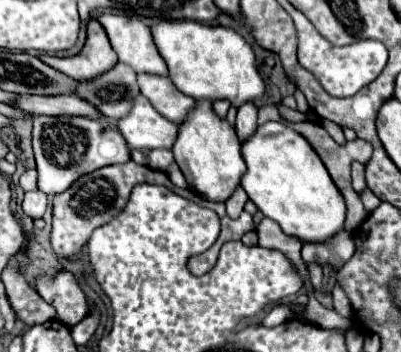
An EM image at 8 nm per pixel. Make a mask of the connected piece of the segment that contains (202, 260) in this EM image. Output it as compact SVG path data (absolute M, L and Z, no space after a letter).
M126 161L126 163L120 163L120 165L108 165L108 167L102 167L102 169L96 169L84 177L80 177L76 183L72 183L72 187L68 187L68 191L60 193L54 197L54 215L52 215L52 233L50 233L50 243L52 243L52 249L58 257L70 257L74 255L76 251L80 251L94 229L98 229L100 225L106 225L110 223L112 219L116 219L116 215L122 213L124 205L128 203L128 197L130 197L130 191L134 185L140 185L140 183L154 183L154 185L166 185L170 191L174 191L176 195L188 199L188 201L194 201L202 207L208 207L212 211L218 213L220 217L220 223L222 223L222 231L220 231L220 237L216 239L216 243L200 253L200 255L194 255L188 259L188 269L190 273L194 275L204 275L206 271L210 271L216 263L216 257L218 257L218 251L220 247L226 243L226 241L234 241L234 239L240 239L246 231L254 229L252 225L252 215L248 213L242 213L238 219L228 219L226 215L226 207L224 203L212 203L212 201L206 201L202 199L200 195L194 195L194 191L190 189L180 189L176 185L170 183L168 175L162 173L162 171L154 171L150 167L144 167L144 165L136 165L134 161Z

